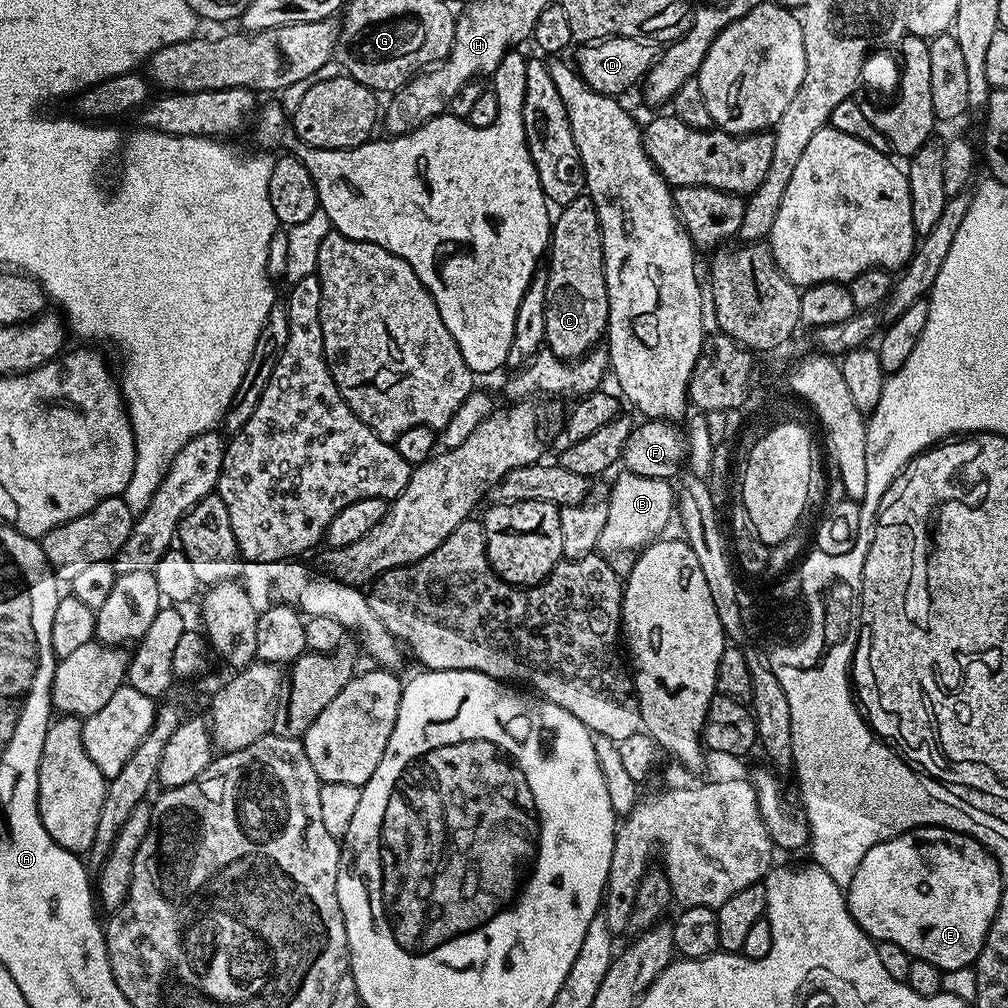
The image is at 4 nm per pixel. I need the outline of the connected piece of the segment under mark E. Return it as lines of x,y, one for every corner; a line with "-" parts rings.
913,828
911,832
903,832
886,842
878,842
878,846
870,846
862,862
858,862
858,870
854,870
854,882
850,882
846,895
848,909
854,922
858,922
858,926
867,936
871,936
877,942
894,942
894,946
902,946
902,950
906,950
906,954
913,960
925,960
938,966
941,972
948,972
975,965
980,957
980,951
984,949
984,943
988,937
990,922
1000,905
1001,887
1000,863
993,858
989,849
977,842
974,837
969,836
967,832
961,832
955,828

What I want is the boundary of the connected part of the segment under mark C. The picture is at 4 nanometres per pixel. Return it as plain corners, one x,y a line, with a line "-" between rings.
588,195
574,198
574,202
563,205
552,221
552,238
546,253
546,334
547,351
559,360
579,360
591,352
605,339
608,331
608,291
602,254
602,234
594,202

